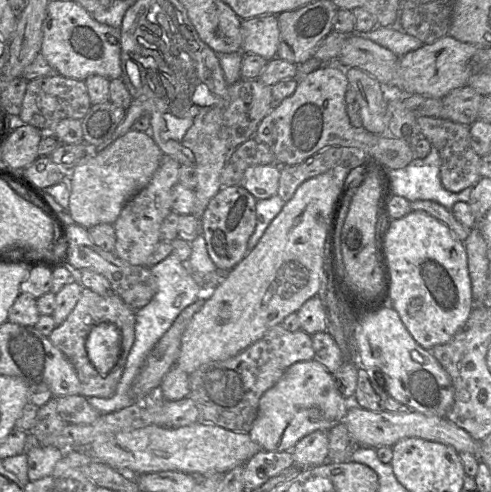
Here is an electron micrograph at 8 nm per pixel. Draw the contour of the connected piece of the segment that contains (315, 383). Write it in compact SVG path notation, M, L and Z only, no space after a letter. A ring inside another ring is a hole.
M315 360L297 362L291 365L279 381L261 396L256 419L248 434L262 450L270 452L291 451L304 436L316 430L328 431L342 422L349 407L350 402L342 397L336 389L332 374L322 364Z

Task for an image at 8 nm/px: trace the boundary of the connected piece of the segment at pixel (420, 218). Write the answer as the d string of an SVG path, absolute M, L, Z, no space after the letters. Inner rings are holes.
M412 210L401 218L392 218L385 234L385 249L392 278L389 305L398 312L409 333L424 349L430 350L449 342L474 308L464 242L435 217L424 211Z

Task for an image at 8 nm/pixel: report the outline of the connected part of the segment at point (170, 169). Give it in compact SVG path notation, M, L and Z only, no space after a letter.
M164 155L150 182L122 208L114 222L115 254L132 265L147 266L149 256L161 241L160 227L172 210L172 188L178 183L180 164Z

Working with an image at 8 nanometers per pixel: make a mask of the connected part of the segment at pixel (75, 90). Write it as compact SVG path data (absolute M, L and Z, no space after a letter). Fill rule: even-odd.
M61 75L40 77L28 81L19 118L39 130L56 126L63 119L82 120L91 106L87 88L82 80Z

